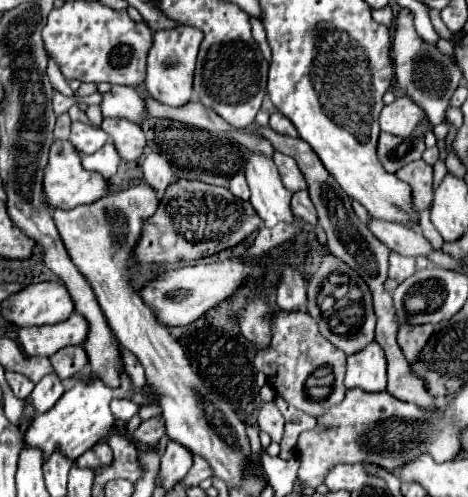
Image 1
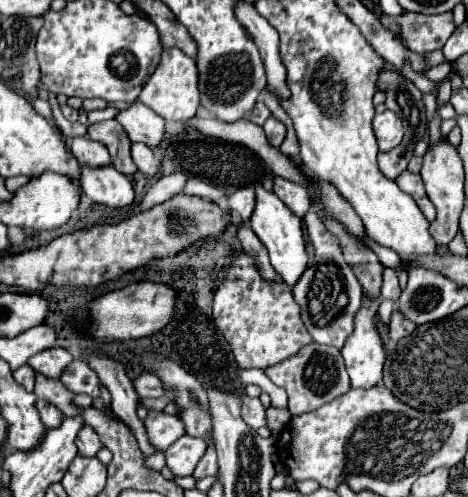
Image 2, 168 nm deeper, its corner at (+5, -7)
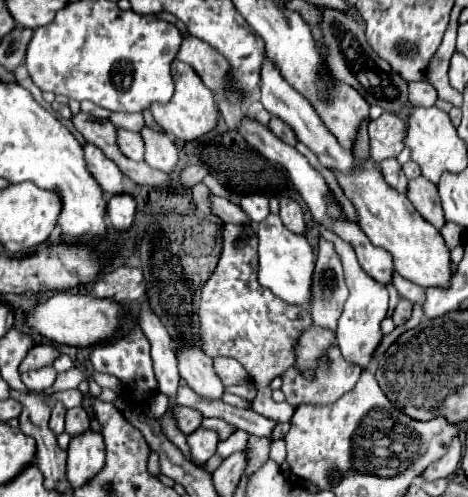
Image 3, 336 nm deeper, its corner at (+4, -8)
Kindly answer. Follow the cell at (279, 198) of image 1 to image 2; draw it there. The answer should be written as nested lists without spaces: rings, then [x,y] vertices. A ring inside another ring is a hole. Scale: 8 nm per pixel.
[[[261,185],[255,187],[255,193],[257,193],[257,205],[255,205],[253,219],[249,221],[249,225],[255,231],[255,235],[261,239],[261,243],[267,247],[269,261],[271,261],[275,273],[283,279],[283,283],[293,287],[299,281],[299,277],[303,275],[303,271],[307,269],[307,263],[309,263],[307,251],[305,251],[301,219],[293,217],[293,213],[281,203],[281,199],[277,199],[275,193],[265,191]]]

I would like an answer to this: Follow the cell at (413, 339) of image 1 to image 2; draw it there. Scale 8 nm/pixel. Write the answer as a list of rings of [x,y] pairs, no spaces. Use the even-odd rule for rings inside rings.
[[[399,309],[393,311],[391,323],[389,323],[389,337],[391,337],[391,341],[397,343],[403,335],[411,335],[415,329],[417,329],[417,325],[411,323],[407,317],[403,317]]]

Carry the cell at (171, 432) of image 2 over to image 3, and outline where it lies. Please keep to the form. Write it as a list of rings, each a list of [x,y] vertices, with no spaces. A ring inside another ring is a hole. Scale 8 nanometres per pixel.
[[[170,406],[170,410],[174,412],[174,420],[178,420],[178,428],[180,428],[182,434],[192,434],[202,422],[202,414],[194,408]]]

